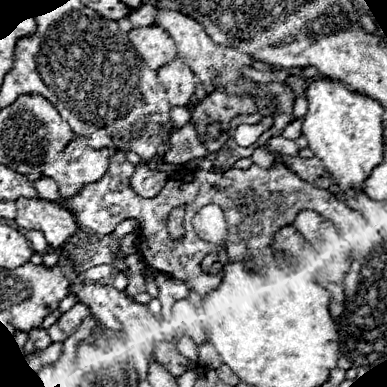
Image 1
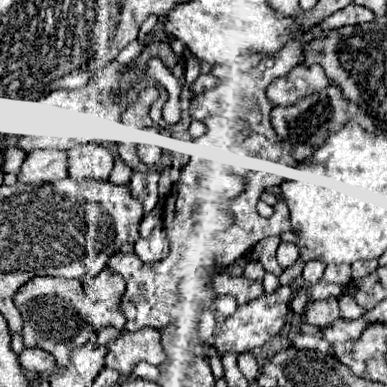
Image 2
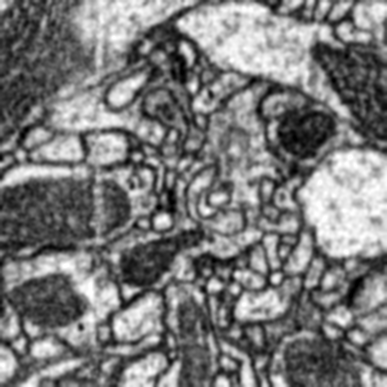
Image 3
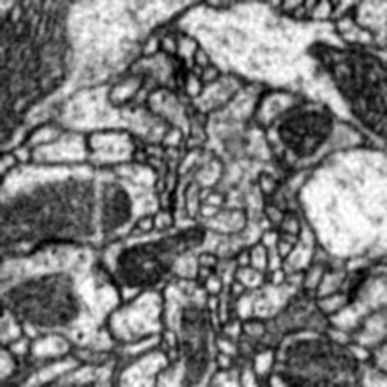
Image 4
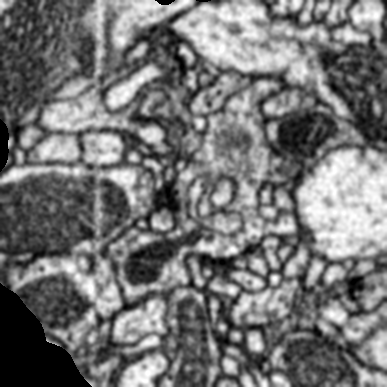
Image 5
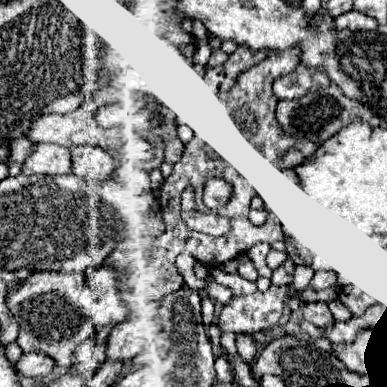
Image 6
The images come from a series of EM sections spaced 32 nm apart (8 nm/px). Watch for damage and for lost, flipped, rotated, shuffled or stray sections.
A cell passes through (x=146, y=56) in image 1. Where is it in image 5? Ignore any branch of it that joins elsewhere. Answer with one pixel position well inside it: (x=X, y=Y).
(x=56, y=147)

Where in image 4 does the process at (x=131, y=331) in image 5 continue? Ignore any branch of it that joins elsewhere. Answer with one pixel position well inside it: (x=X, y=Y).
(x=143, y=316)

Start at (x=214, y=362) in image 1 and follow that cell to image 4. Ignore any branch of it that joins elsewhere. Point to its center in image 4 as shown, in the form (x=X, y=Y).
(x=333, y=280)

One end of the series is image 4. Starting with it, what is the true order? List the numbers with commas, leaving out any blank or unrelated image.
4, 3, 5, 6, 2, 1

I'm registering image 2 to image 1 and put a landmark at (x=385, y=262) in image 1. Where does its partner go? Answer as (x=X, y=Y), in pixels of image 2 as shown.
(x=356, y=47)

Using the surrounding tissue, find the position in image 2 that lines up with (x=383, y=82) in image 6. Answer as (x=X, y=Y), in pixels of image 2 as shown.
(x=381, y=81)

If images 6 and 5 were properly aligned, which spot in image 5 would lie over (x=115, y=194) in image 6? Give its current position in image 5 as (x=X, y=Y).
(x=120, y=177)

